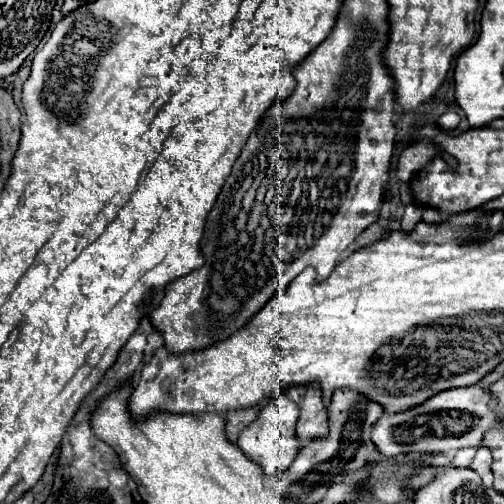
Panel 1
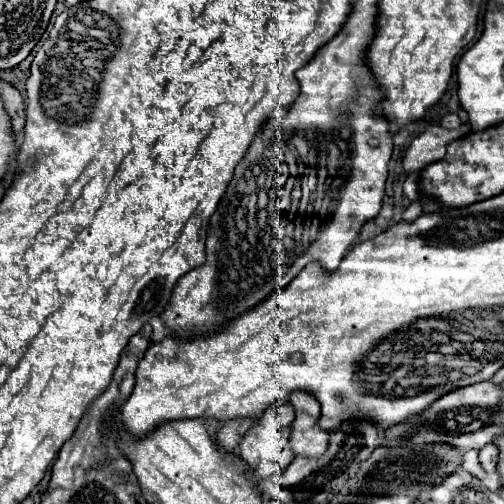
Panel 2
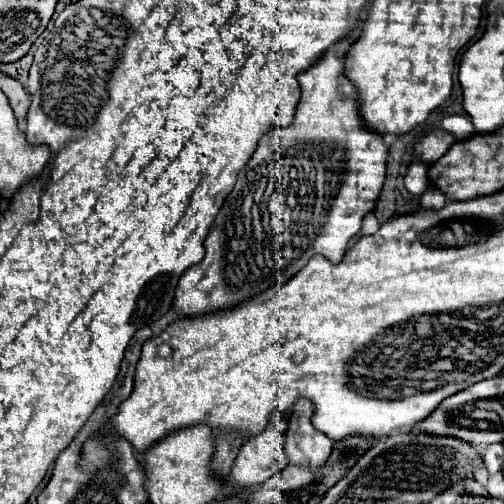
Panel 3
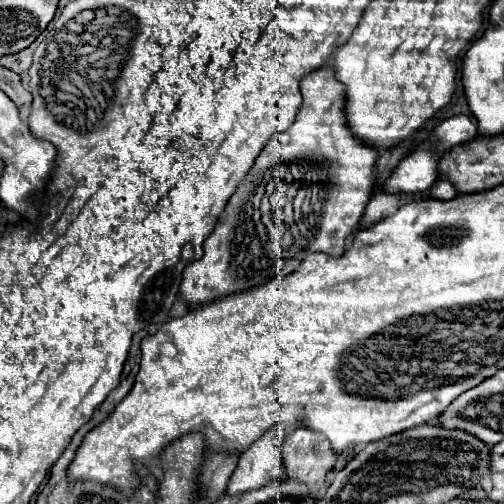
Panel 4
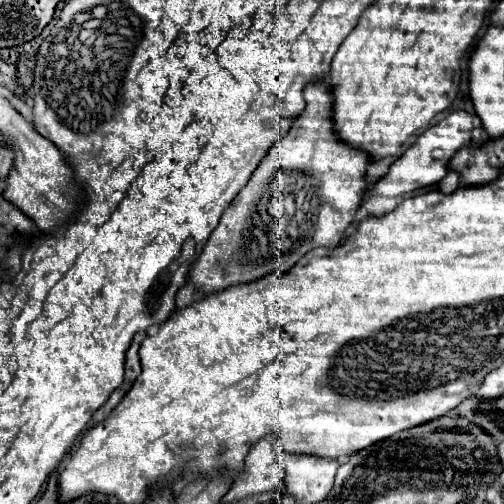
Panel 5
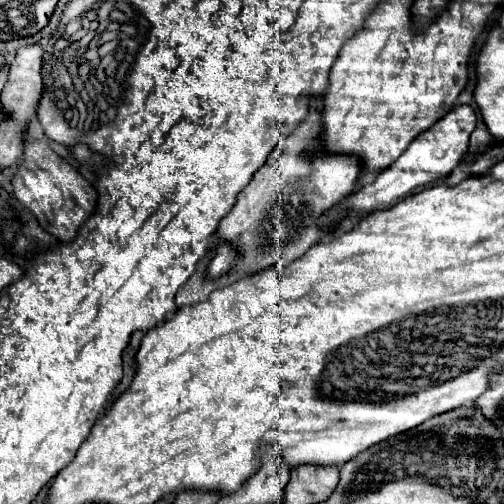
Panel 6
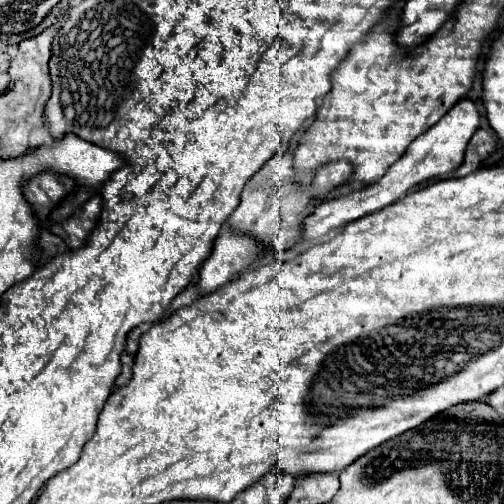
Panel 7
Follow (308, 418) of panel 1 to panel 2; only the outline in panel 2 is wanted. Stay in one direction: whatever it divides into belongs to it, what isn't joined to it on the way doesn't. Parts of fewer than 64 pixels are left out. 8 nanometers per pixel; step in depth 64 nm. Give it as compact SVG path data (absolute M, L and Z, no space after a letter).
M294 392L290 404L296 412L290 432L290 448L294 456L320 458L328 450L328 432L318 426L320 404L306 392Z

